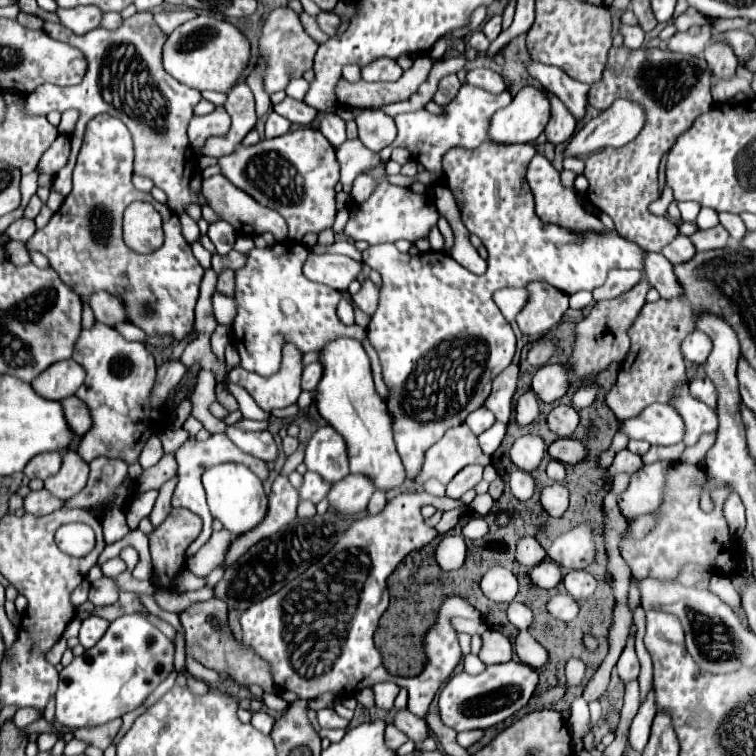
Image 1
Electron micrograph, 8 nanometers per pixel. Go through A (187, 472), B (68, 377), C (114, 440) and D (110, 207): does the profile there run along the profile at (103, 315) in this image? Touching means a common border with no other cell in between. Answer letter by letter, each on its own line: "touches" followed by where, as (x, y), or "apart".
A: apart
B: apart
C: touches (104, 323)
D: touches (114, 296)

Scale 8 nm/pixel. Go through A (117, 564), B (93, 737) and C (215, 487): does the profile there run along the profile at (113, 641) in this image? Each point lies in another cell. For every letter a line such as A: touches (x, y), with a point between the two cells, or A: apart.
A: apart
B: touches (97, 724)
C: apart

